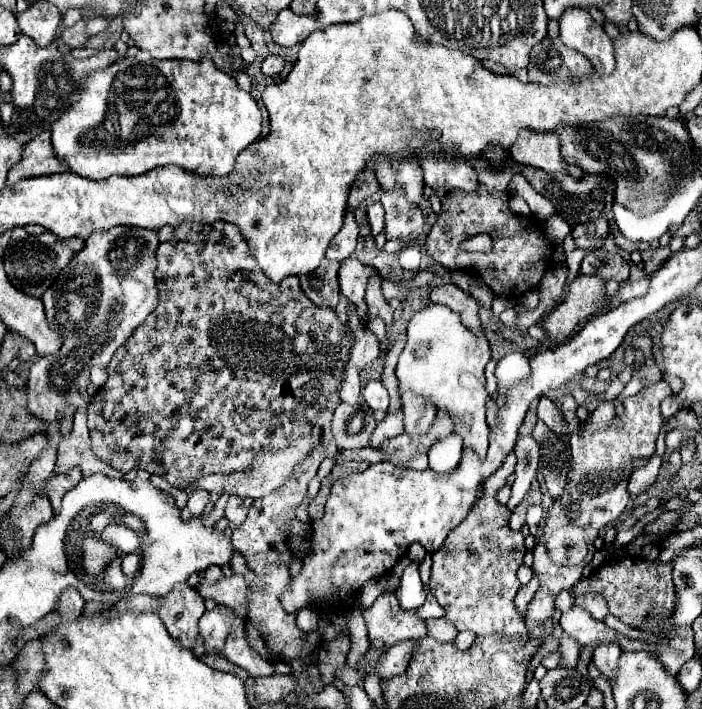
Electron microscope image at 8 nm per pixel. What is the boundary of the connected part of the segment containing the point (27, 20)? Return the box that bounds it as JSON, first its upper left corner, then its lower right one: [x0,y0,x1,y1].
[18,2,60,46]

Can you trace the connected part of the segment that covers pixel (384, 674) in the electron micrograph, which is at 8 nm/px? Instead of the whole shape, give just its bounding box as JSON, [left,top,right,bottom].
[378,640,416,678]

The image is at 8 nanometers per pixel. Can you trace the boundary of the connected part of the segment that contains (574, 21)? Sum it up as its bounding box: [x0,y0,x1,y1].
[560,8,614,76]

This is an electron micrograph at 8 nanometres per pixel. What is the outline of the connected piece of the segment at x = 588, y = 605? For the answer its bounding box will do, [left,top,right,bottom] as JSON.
[574,594,608,620]

